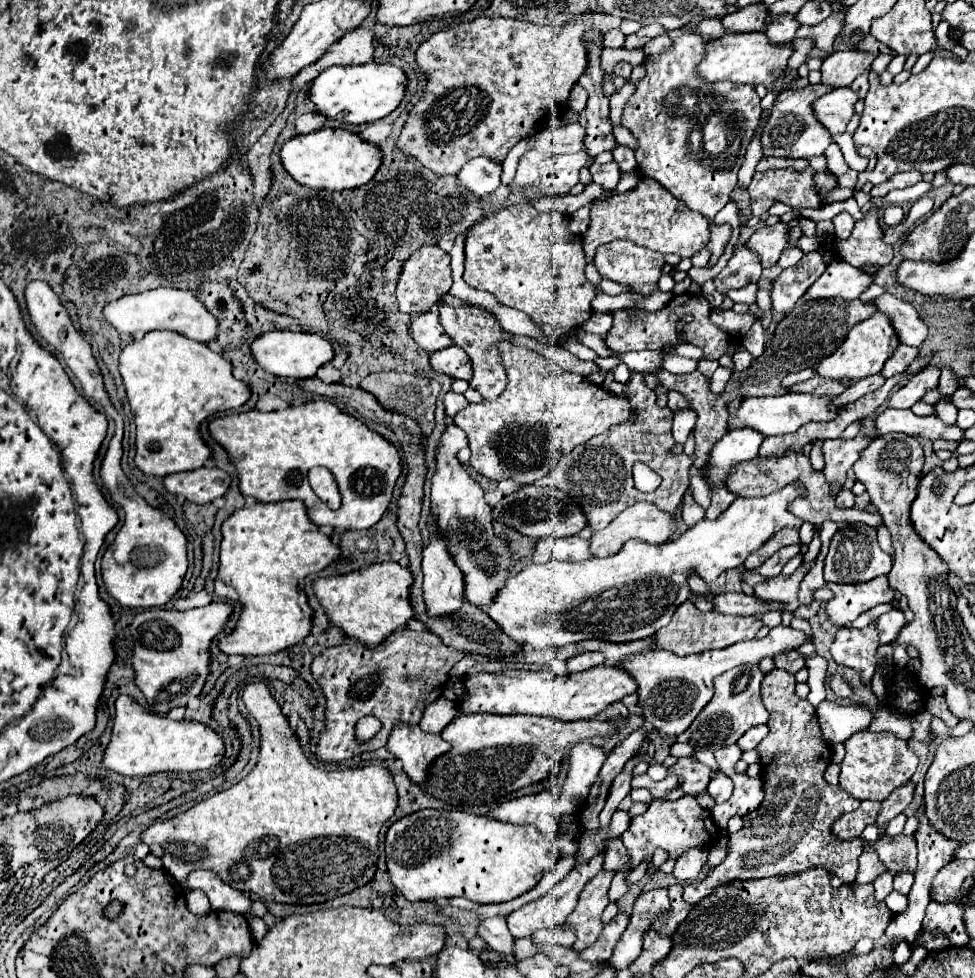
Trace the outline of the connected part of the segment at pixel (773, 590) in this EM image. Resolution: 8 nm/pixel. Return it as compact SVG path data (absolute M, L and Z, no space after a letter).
M803 562L791 576L779 574L773 578L765 578L763 582L755 584L755 596L765 600L765 602L783 602L785 610L797 610L799 602L797 602L797 592L799 592L799 584L803 574L807 574L811 570L813 562Z

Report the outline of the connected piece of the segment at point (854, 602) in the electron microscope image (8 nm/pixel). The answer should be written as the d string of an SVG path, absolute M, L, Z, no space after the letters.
M879 576L875 580L869 580L869 582L863 582L863 584L827 584L833 592L835 592L835 598L827 602L827 616L833 624L837 626L845 626L849 622L853 622L859 614L871 610L873 606L877 604L883 604L883 602L891 602L895 596L893 596L893 588L889 586L887 582L887 576Z

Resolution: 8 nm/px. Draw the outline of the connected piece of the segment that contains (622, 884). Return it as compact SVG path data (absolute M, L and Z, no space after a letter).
M621 872L621 874L617 874L617 876L613 878L611 888L609 888L609 900L611 900L611 902L617 902L617 900L629 890L625 878L627 878L627 872Z

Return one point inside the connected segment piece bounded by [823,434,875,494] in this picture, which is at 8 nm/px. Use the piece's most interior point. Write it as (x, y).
(840, 455)

